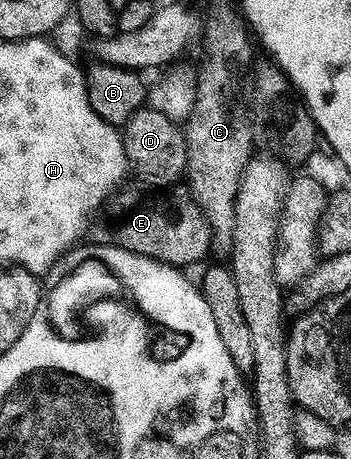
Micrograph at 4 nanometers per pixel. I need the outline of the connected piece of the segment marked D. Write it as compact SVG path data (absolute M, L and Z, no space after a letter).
M145 105L134 112L123 127L125 162L128 170L138 175L142 184L172 187L182 182L187 161L184 130L174 120Z

